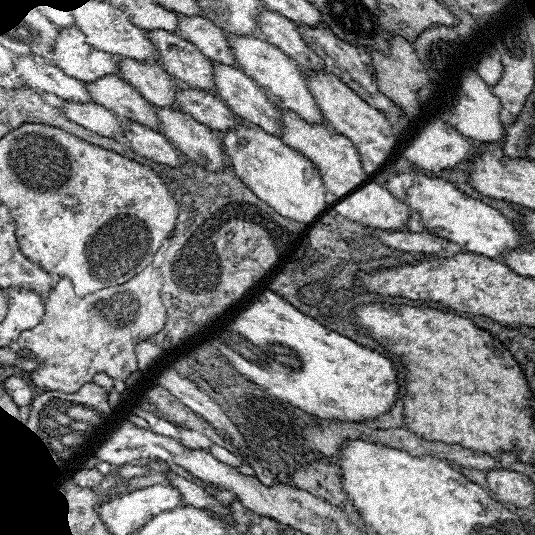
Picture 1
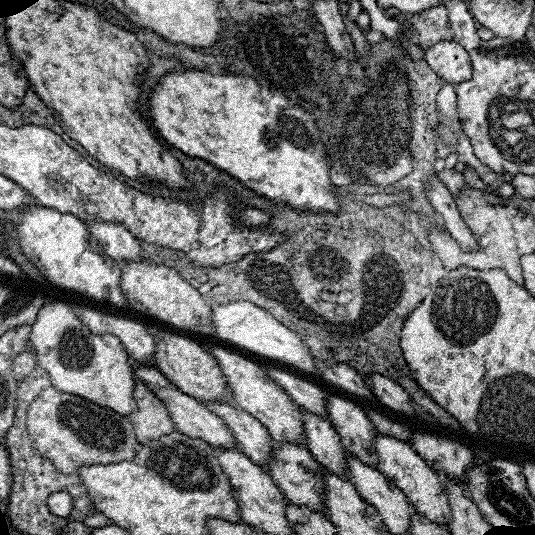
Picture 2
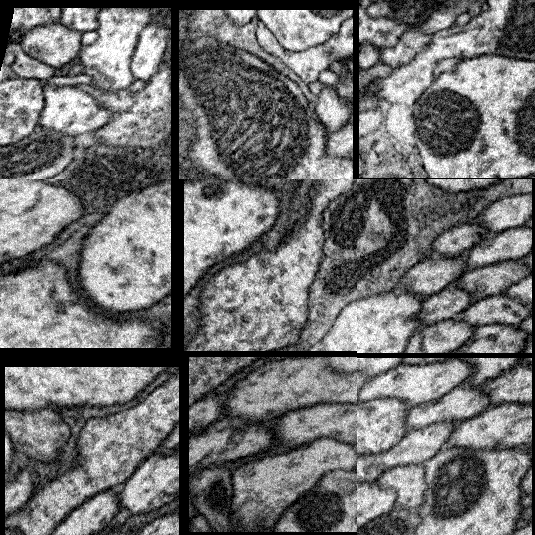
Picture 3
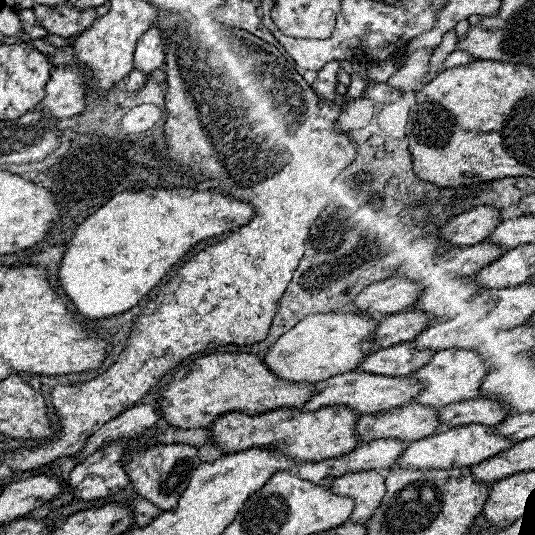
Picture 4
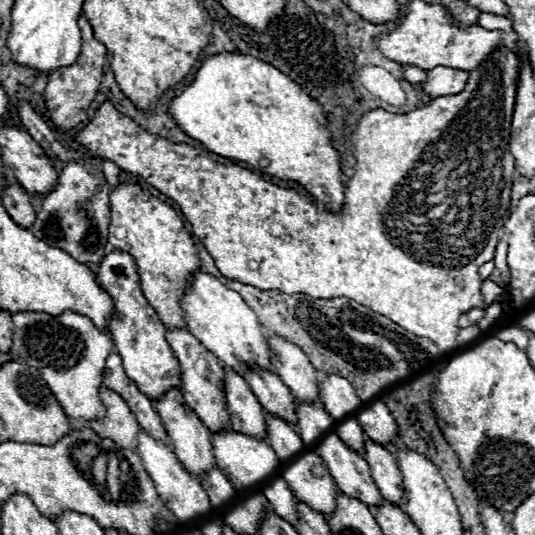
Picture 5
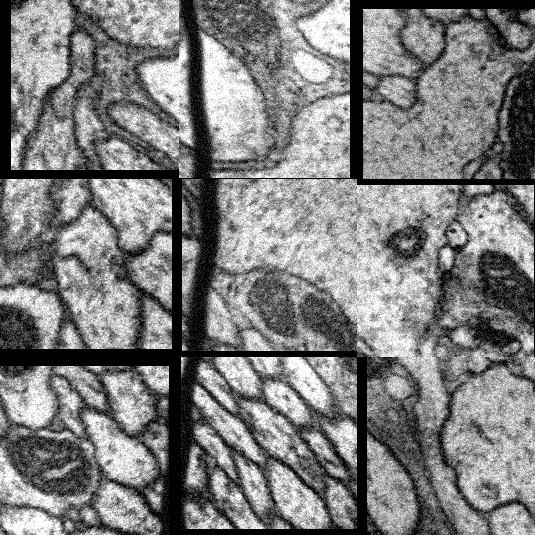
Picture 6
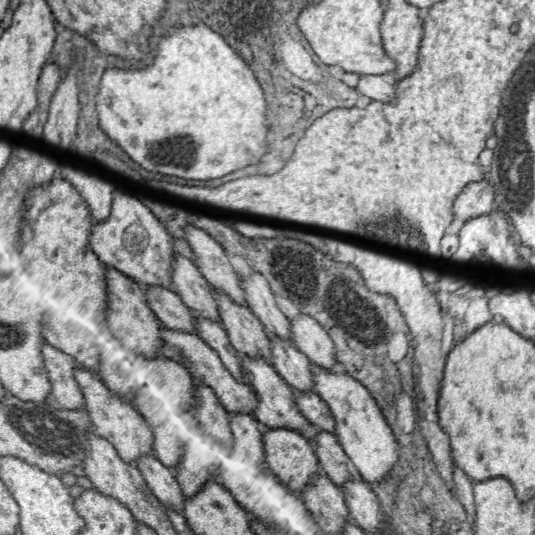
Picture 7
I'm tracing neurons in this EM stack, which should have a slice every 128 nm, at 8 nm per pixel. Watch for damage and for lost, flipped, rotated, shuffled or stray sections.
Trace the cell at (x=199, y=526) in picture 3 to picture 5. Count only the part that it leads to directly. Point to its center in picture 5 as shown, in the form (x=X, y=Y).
(x=14, y=199)

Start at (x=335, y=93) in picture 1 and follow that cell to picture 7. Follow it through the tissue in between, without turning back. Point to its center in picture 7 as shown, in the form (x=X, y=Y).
(x=56, y=232)

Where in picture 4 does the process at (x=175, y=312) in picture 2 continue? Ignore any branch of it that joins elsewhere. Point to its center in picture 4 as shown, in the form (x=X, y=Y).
(x=217, y=384)

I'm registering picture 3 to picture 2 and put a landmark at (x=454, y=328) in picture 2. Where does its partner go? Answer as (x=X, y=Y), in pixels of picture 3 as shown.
(x=459, y=146)

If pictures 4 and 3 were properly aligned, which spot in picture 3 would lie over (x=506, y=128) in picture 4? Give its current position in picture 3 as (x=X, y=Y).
(x=520, y=119)

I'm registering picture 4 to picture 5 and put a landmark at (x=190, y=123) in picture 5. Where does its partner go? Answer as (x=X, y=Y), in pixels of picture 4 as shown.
(x=101, y=319)

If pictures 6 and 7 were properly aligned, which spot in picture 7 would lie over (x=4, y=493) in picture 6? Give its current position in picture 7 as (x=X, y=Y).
(x=16, y=465)

